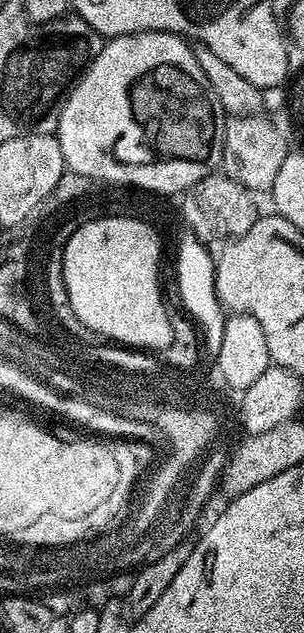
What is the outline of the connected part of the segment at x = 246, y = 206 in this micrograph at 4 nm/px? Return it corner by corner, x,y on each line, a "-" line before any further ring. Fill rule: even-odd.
221,173
209,174
204,180
183,191
182,216
189,231
208,246
231,241
248,232
252,224
262,216
265,198
261,191
252,190

